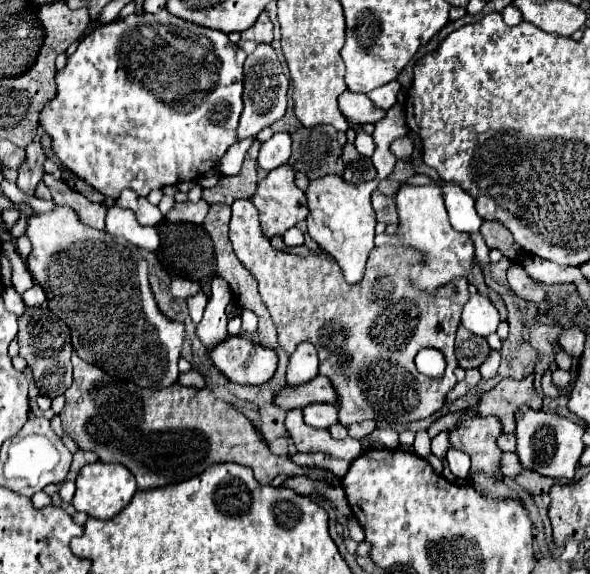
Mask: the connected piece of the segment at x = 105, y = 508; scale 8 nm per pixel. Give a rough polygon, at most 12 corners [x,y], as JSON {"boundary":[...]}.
{"boundary":[[84,465],[72,505],[108,521],[134,497],[124,465]]}

